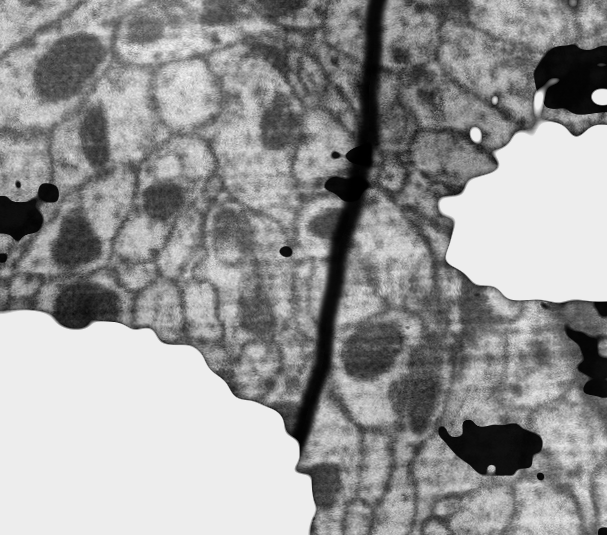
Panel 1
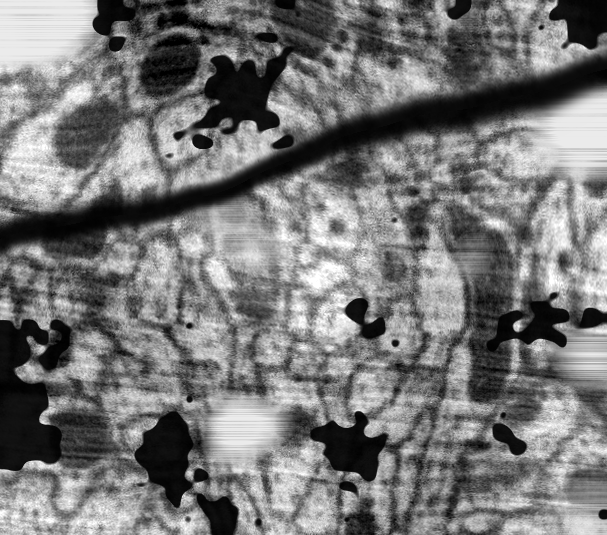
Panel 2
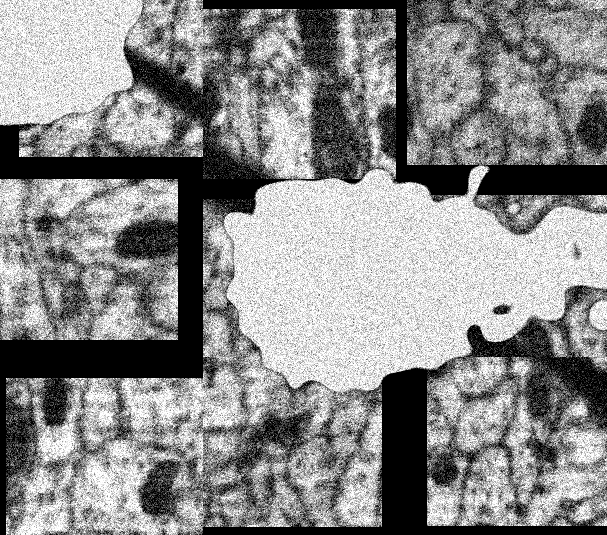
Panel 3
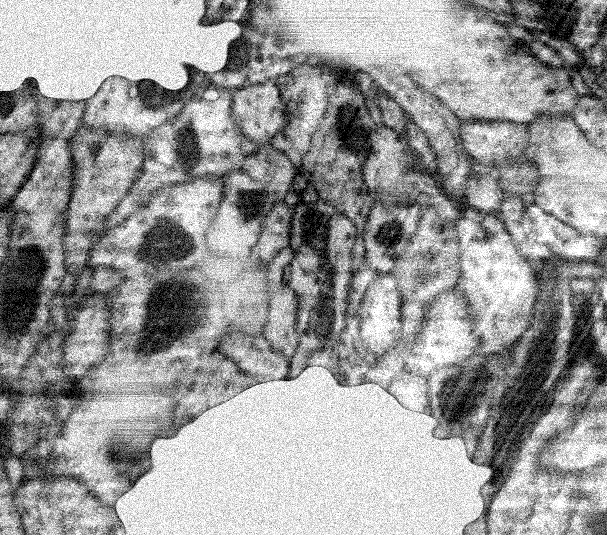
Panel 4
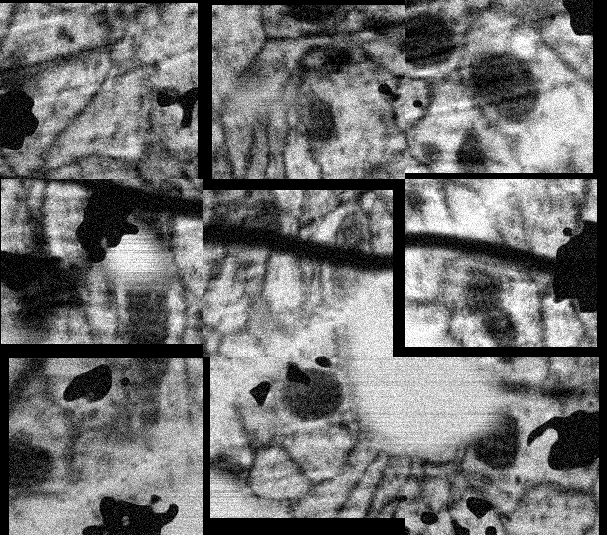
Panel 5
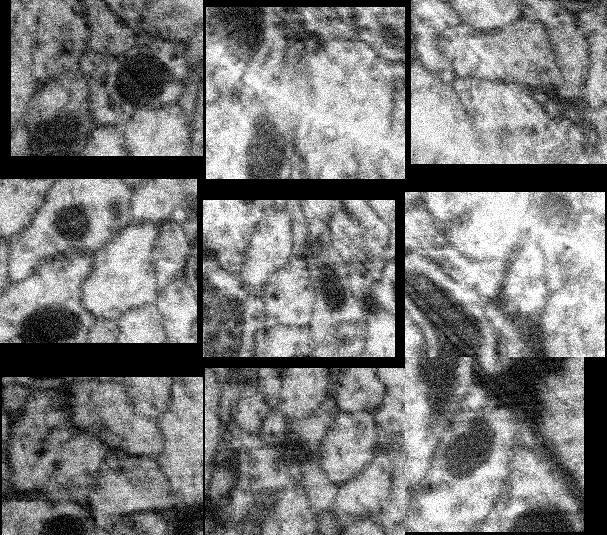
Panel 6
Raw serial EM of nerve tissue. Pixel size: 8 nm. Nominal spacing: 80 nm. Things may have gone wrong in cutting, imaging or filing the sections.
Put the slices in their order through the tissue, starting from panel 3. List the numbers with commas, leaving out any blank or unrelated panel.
3, 6, 2, 5, 4, 1

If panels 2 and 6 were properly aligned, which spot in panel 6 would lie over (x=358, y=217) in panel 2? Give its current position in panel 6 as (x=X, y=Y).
(x=315, y=298)

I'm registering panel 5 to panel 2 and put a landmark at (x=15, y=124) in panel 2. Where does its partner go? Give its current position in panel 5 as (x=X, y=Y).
(x=583, y=78)

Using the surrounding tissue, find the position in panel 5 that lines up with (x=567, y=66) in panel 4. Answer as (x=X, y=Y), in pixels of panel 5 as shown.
(x=122, y=14)

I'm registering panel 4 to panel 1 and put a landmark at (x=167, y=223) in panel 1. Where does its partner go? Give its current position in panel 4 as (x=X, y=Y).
(x=260, y=224)

